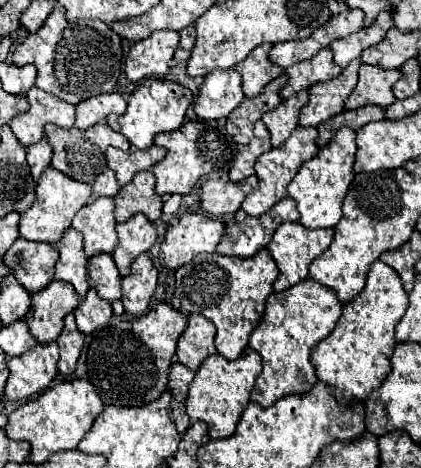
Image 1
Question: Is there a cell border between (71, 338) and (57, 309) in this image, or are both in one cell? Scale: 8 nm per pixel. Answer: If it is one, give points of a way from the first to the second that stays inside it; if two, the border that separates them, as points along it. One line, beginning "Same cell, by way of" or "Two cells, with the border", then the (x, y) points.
Two cells, with the border (57, 341), (57, 338), (61, 335), (61, 332), (63, 331), (65, 318), (69, 314), (74, 313)

